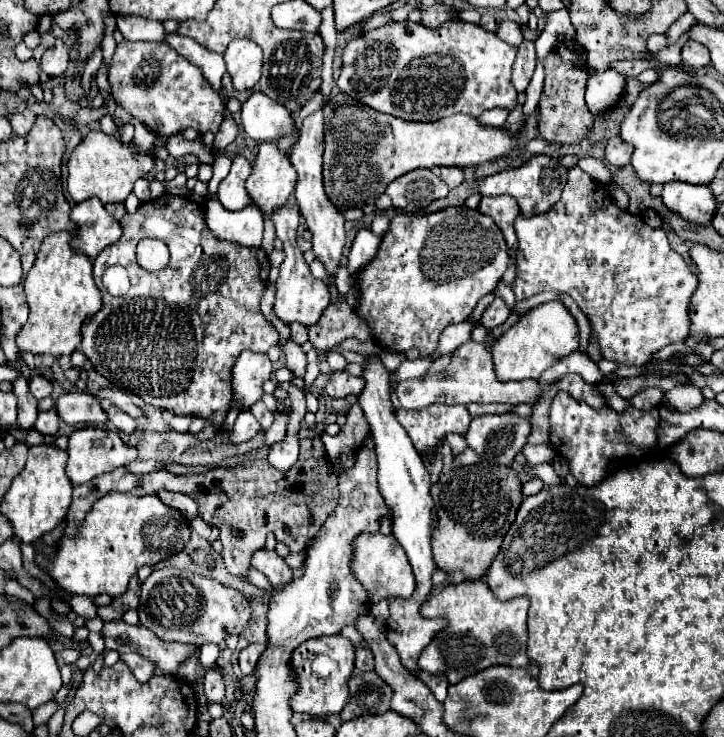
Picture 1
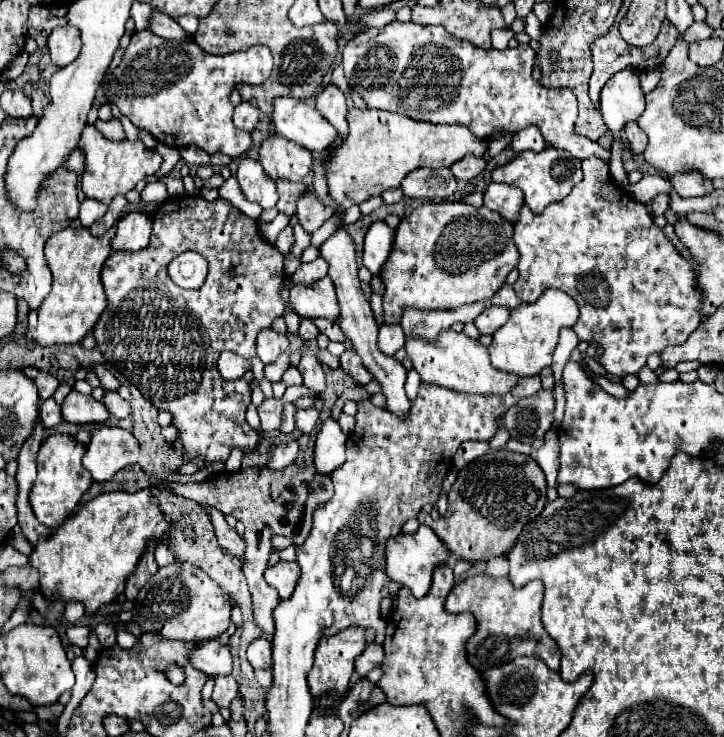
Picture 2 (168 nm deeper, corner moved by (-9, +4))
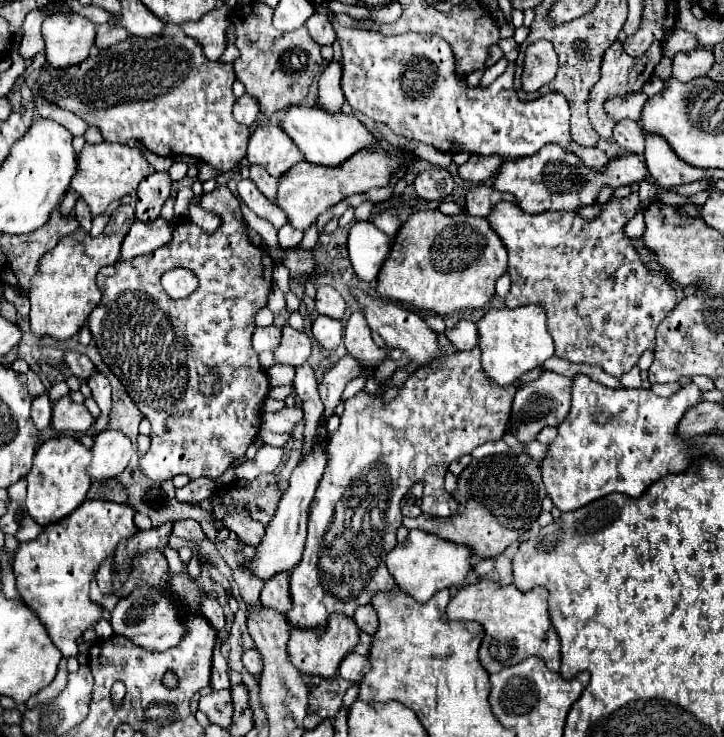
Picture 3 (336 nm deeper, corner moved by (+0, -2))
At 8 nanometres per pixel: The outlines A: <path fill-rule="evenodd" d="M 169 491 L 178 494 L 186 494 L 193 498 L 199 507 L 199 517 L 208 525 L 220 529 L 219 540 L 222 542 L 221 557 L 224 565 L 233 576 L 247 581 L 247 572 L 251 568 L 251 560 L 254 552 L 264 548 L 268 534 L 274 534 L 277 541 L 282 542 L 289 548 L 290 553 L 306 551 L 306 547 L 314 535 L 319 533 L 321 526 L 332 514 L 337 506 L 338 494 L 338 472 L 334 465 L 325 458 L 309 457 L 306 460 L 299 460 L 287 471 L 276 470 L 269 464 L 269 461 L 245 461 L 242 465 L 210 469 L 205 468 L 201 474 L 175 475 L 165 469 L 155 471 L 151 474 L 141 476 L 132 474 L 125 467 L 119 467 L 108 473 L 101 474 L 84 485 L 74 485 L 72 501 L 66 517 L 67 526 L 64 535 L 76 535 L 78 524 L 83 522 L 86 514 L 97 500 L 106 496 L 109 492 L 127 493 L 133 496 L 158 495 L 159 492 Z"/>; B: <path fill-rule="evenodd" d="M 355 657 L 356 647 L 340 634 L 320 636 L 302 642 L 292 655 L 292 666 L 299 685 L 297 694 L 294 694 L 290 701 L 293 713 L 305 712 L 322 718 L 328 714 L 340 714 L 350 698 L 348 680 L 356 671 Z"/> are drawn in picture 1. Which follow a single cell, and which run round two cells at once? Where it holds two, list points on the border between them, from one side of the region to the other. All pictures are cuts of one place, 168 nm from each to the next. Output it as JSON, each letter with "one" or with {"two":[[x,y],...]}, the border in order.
{"A":"one","B":"one"}

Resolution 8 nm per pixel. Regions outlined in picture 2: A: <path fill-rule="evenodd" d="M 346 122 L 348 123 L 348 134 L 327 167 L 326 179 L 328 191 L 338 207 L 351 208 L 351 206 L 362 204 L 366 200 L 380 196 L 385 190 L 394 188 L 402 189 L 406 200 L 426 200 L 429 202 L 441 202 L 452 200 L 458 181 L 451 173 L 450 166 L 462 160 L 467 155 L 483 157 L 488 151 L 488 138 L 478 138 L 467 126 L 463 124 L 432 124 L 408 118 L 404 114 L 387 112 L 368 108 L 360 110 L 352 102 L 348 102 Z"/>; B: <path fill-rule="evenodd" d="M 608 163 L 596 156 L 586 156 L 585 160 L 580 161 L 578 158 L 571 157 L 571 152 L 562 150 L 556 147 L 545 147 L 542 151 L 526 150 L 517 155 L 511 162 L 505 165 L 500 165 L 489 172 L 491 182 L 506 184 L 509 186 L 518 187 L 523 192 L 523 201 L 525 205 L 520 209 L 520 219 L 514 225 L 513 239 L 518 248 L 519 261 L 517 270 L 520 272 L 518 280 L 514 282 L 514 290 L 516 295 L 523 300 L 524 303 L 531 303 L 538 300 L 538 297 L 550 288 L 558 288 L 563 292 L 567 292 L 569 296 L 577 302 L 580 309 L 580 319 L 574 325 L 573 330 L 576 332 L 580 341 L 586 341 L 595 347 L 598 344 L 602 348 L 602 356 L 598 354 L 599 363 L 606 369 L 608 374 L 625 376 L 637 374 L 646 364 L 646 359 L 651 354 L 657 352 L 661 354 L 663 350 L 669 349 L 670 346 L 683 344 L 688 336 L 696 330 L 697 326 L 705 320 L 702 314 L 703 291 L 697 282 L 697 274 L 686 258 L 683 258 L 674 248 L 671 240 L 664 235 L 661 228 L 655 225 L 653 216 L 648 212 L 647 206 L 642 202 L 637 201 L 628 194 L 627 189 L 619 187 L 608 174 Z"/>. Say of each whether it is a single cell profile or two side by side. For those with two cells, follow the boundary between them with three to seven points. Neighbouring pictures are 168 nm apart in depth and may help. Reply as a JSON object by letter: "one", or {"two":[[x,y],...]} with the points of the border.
{"A":{"two":[[448,169],[446,167],[413,169],[400,182],[400,186]]},"B":{"two":[[581,161],[582,177],[563,198],[550,203],[539,213],[525,205]]}}

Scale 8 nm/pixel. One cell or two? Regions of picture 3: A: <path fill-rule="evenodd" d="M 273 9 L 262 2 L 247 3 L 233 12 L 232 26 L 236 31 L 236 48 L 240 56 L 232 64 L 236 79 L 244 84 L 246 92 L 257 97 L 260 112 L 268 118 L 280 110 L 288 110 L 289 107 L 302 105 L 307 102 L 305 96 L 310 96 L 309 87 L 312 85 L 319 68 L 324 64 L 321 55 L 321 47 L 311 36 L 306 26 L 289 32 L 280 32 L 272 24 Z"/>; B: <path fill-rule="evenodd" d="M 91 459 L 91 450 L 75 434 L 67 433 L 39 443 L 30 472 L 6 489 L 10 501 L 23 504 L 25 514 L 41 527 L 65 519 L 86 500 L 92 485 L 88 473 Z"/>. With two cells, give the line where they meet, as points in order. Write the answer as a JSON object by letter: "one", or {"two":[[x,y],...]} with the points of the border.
{"A":"one","B":{"two":[[24,476],[26,486],[23,503]]}}

